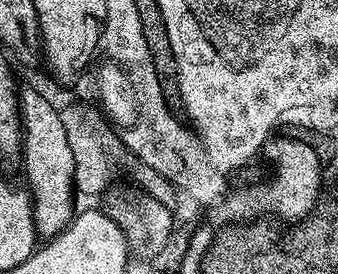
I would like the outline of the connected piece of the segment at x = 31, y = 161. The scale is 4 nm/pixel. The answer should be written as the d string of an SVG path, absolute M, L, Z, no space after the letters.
M32 87L19 90L19 118L22 130L22 158L29 194L33 198L32 216L37 234L44 239L60 235L74 217L74 159L68 145L60 109Z

